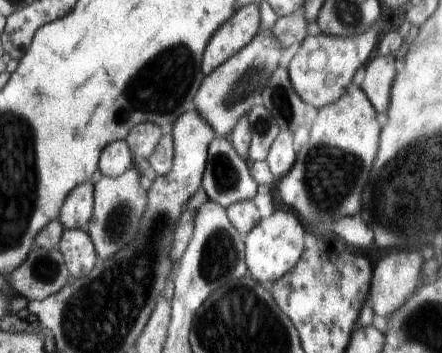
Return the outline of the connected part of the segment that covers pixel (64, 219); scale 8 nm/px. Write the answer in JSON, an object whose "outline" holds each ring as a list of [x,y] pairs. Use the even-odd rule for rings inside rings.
{"outline":[[[85,182],[74,187],[62,205],[59,221],[65,229],[88,231],[88,221],[94,210],[94,185]]]}

